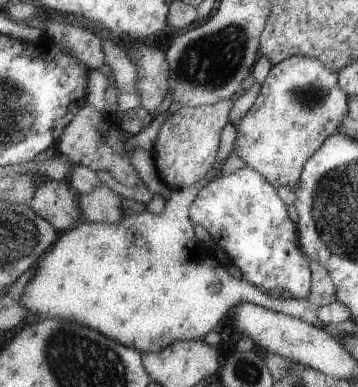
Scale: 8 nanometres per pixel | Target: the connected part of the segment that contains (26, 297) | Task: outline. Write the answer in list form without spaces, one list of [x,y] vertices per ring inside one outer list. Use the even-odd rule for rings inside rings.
[[[209,174],[204,178],[205,181],[199,181],[196,185],[174,189],[172,197],[165,204],[164,213],[160,215],[143,211],[129,218],[122,217],[117,224],[94,223],[81,219],[75,228],[62,233],[52,248],[43,254],[37,264],[37,272],[26,286],[20,303],[29,310],[32,319],[41,315],[79,322],[125,346],[136,348],[143,354],[161,352],[175,341],[205,338],[229,310],[243,301],[257,303],[317,325],[317,310],[325,304],[338,301],[337,287],[321,261],[314,260],[311,264],[310,295],[306,299],[288,299],[281,297],[281,294],[270,294],[243,278],[231,276],[209,248],[203,248],[195,236],[191,207],[211,176]]]

